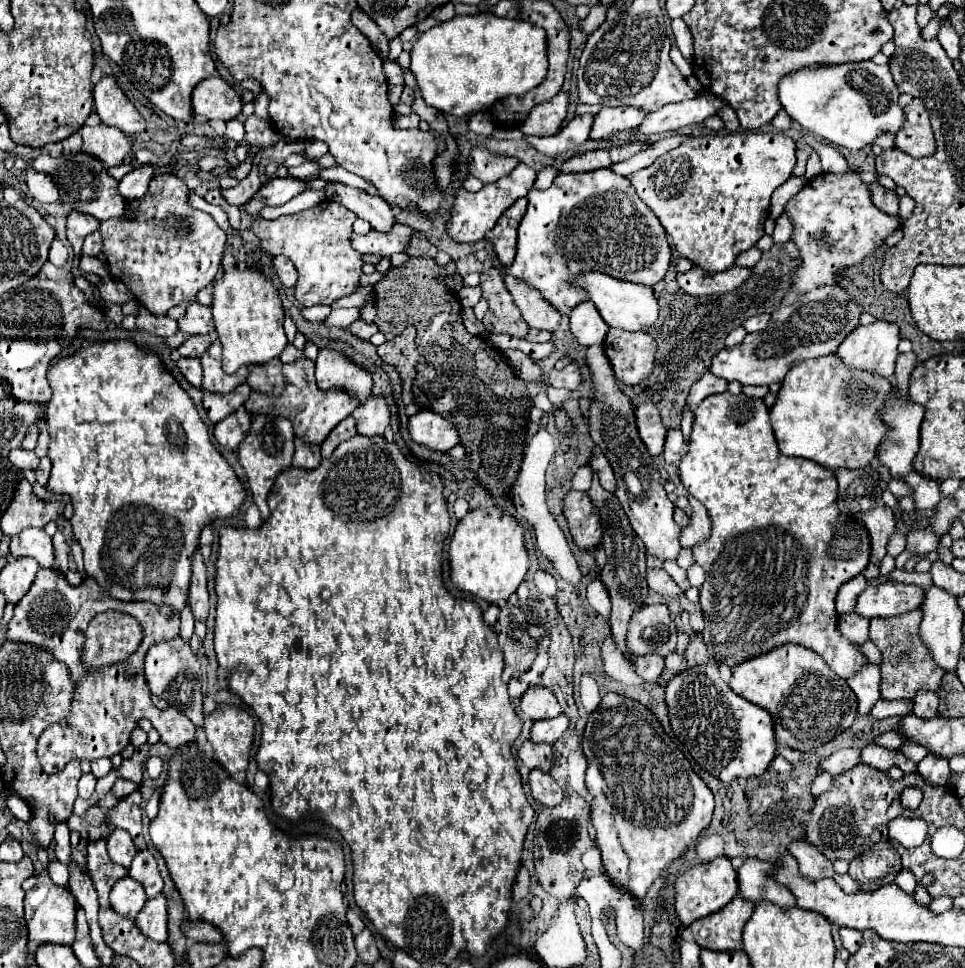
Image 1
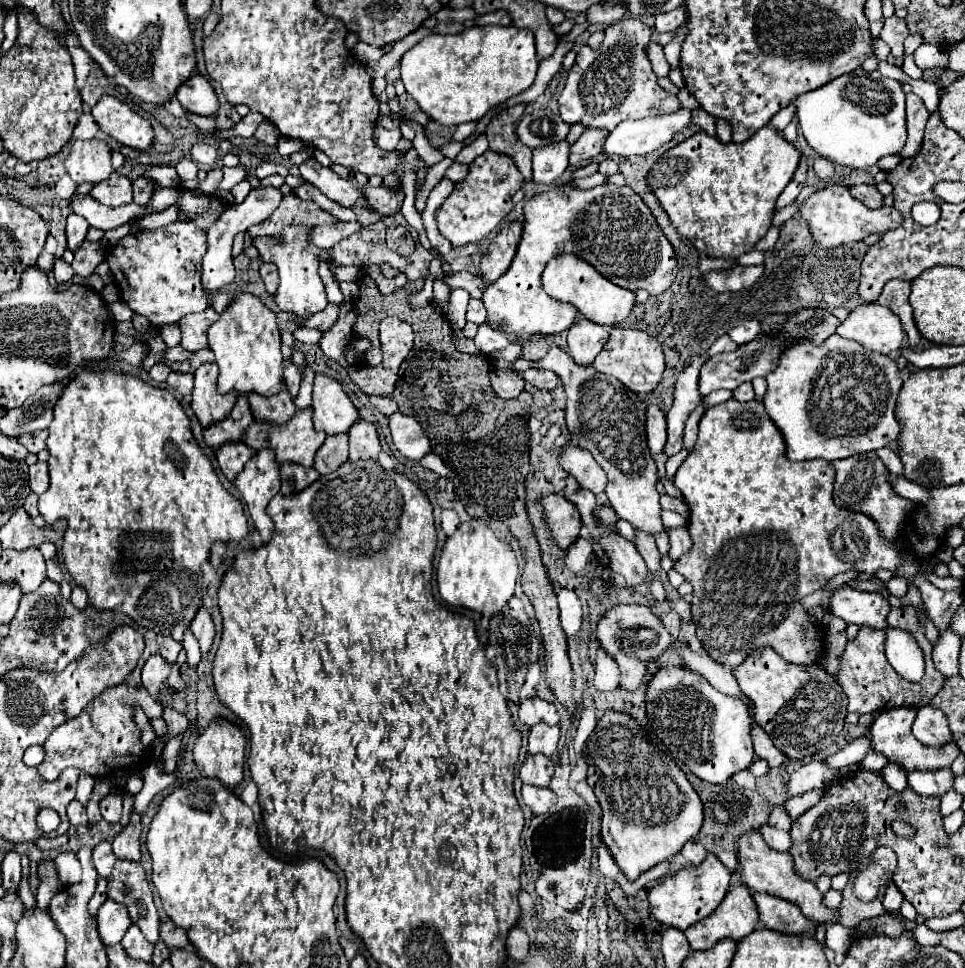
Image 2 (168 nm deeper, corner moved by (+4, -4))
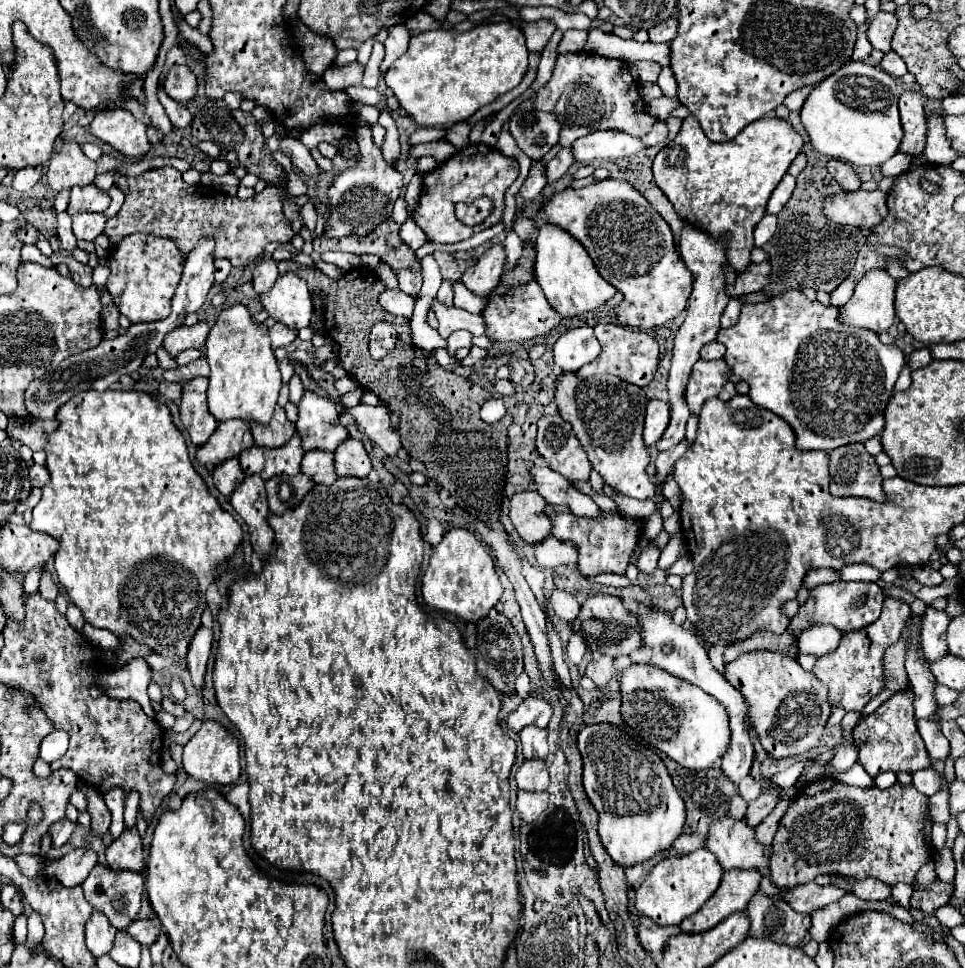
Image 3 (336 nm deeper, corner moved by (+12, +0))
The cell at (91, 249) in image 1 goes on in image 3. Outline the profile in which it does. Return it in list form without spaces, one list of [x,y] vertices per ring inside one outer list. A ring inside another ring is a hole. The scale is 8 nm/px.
[[[67,256],[67,258],[65,258],[65,264],[67,264],[69,270],[71,270],[71,278],[73,278],[79,286],[89,288],[89,286],[93,284],[93,280],[91,280],[91,266],[83,266],[83,264],[77,262],[73,256]]]

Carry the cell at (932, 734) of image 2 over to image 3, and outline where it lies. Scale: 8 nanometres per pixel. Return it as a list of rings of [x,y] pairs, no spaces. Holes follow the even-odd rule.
[[[917,720],[919,734],[927,746],[927,754],[933,762],[945,760],[949,756],[949,742],[947,738],[939,732],[939,726],[931,720]]]

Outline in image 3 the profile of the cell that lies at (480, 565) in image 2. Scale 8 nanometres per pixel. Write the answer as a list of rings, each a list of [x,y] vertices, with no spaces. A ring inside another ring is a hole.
[[[453,528],[433,548],[429,568],[421,580],[421,594],[431,608],[455,614],[467,622],[479,622],[499,602],[503,588],[495,572],[495,562],[483,542],[465,528]]]

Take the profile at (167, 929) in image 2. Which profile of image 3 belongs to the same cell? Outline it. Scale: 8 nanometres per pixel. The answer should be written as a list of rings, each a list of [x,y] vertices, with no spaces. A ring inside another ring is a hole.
[[[135,920],[123,932],[127,932],[129,936],[133,936],[141,946],[151,946],[155,942],[157,934],[159,934],[159,928],[151,920],[139,920],[139,922]]]

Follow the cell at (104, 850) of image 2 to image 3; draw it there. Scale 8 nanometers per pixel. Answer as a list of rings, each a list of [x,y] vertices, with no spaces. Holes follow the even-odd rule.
[[[73,848],[63,858],[57,858],[57,860],[47,858],[45,876],[49,878],[57,876],[57,880],[63,886],[75,888],[87,878],[87,874],[93,870],[95,864],[97,864],[97,854],[91,848]]]

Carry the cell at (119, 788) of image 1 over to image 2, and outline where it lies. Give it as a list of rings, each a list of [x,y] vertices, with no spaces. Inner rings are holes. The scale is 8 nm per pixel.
[[[111,792],[99,802],[99,808],[101,808],[101,814],[107,822],[119,822],[121,808],[123,808],[123,796],[117,792]]]

